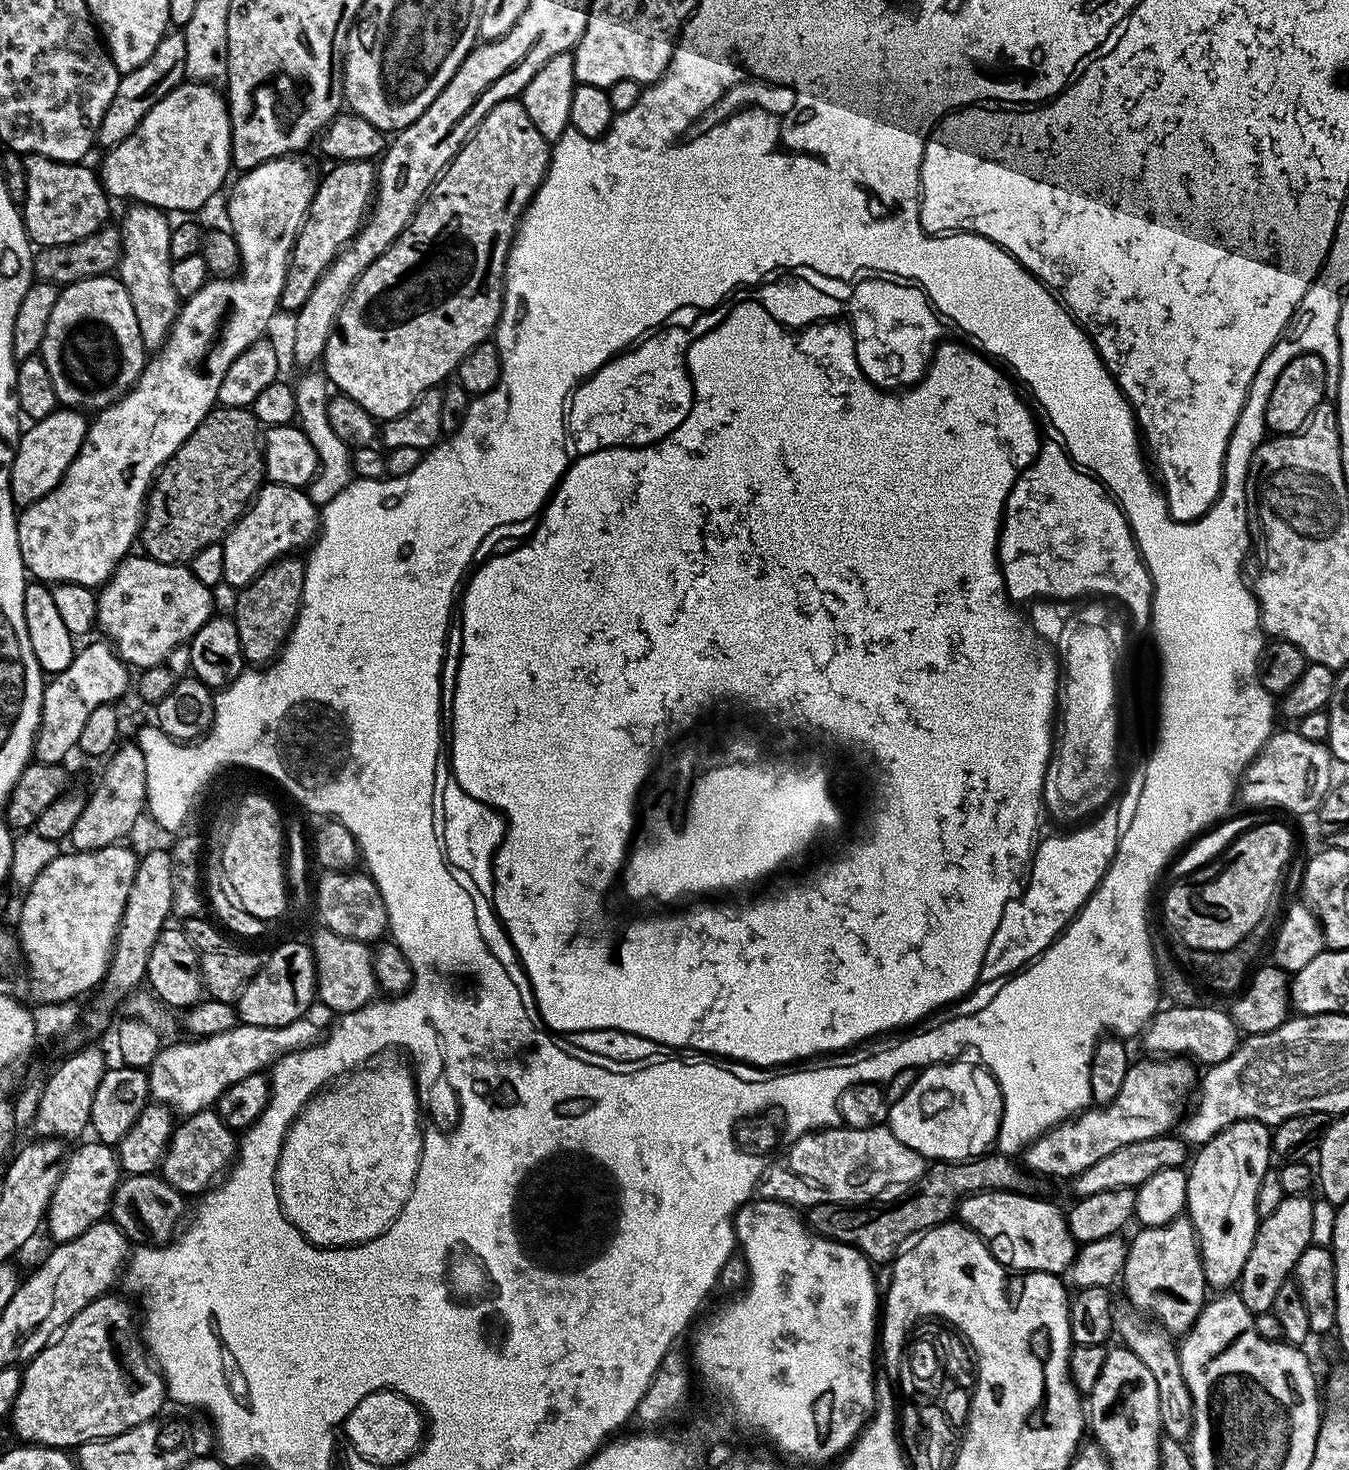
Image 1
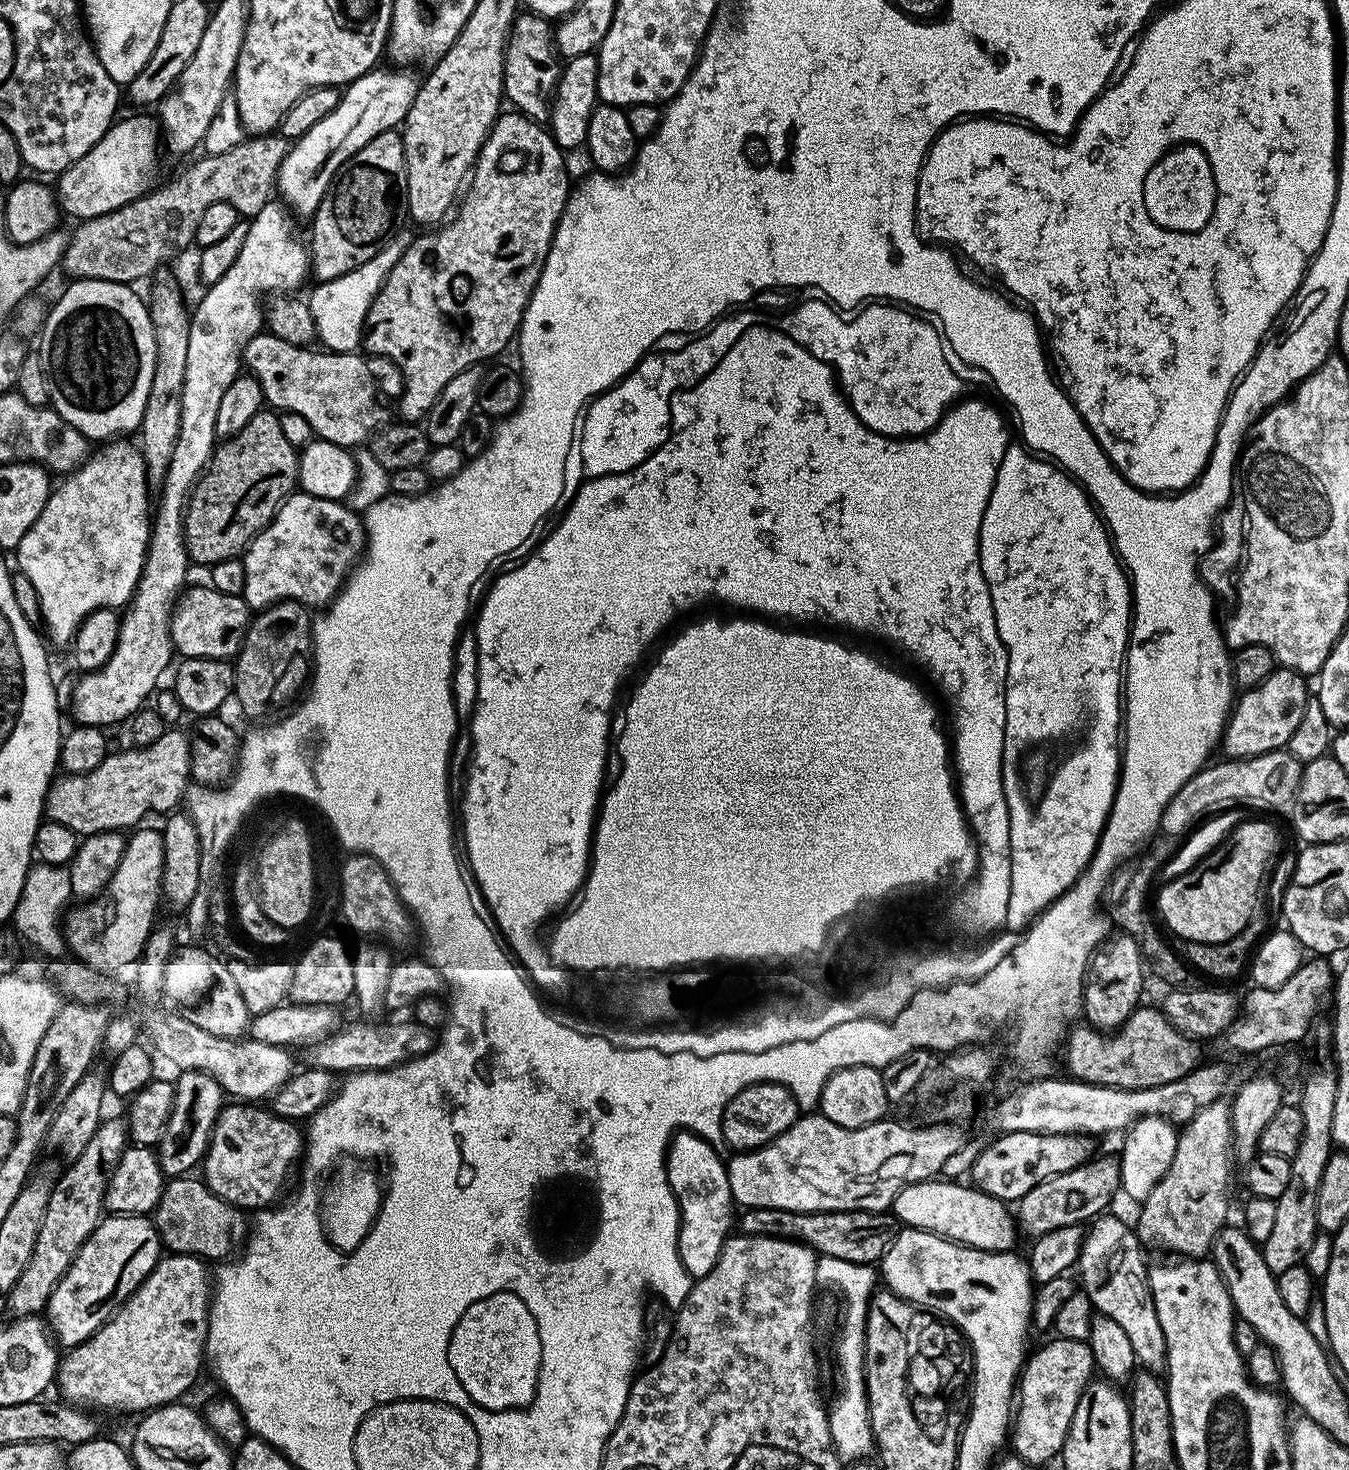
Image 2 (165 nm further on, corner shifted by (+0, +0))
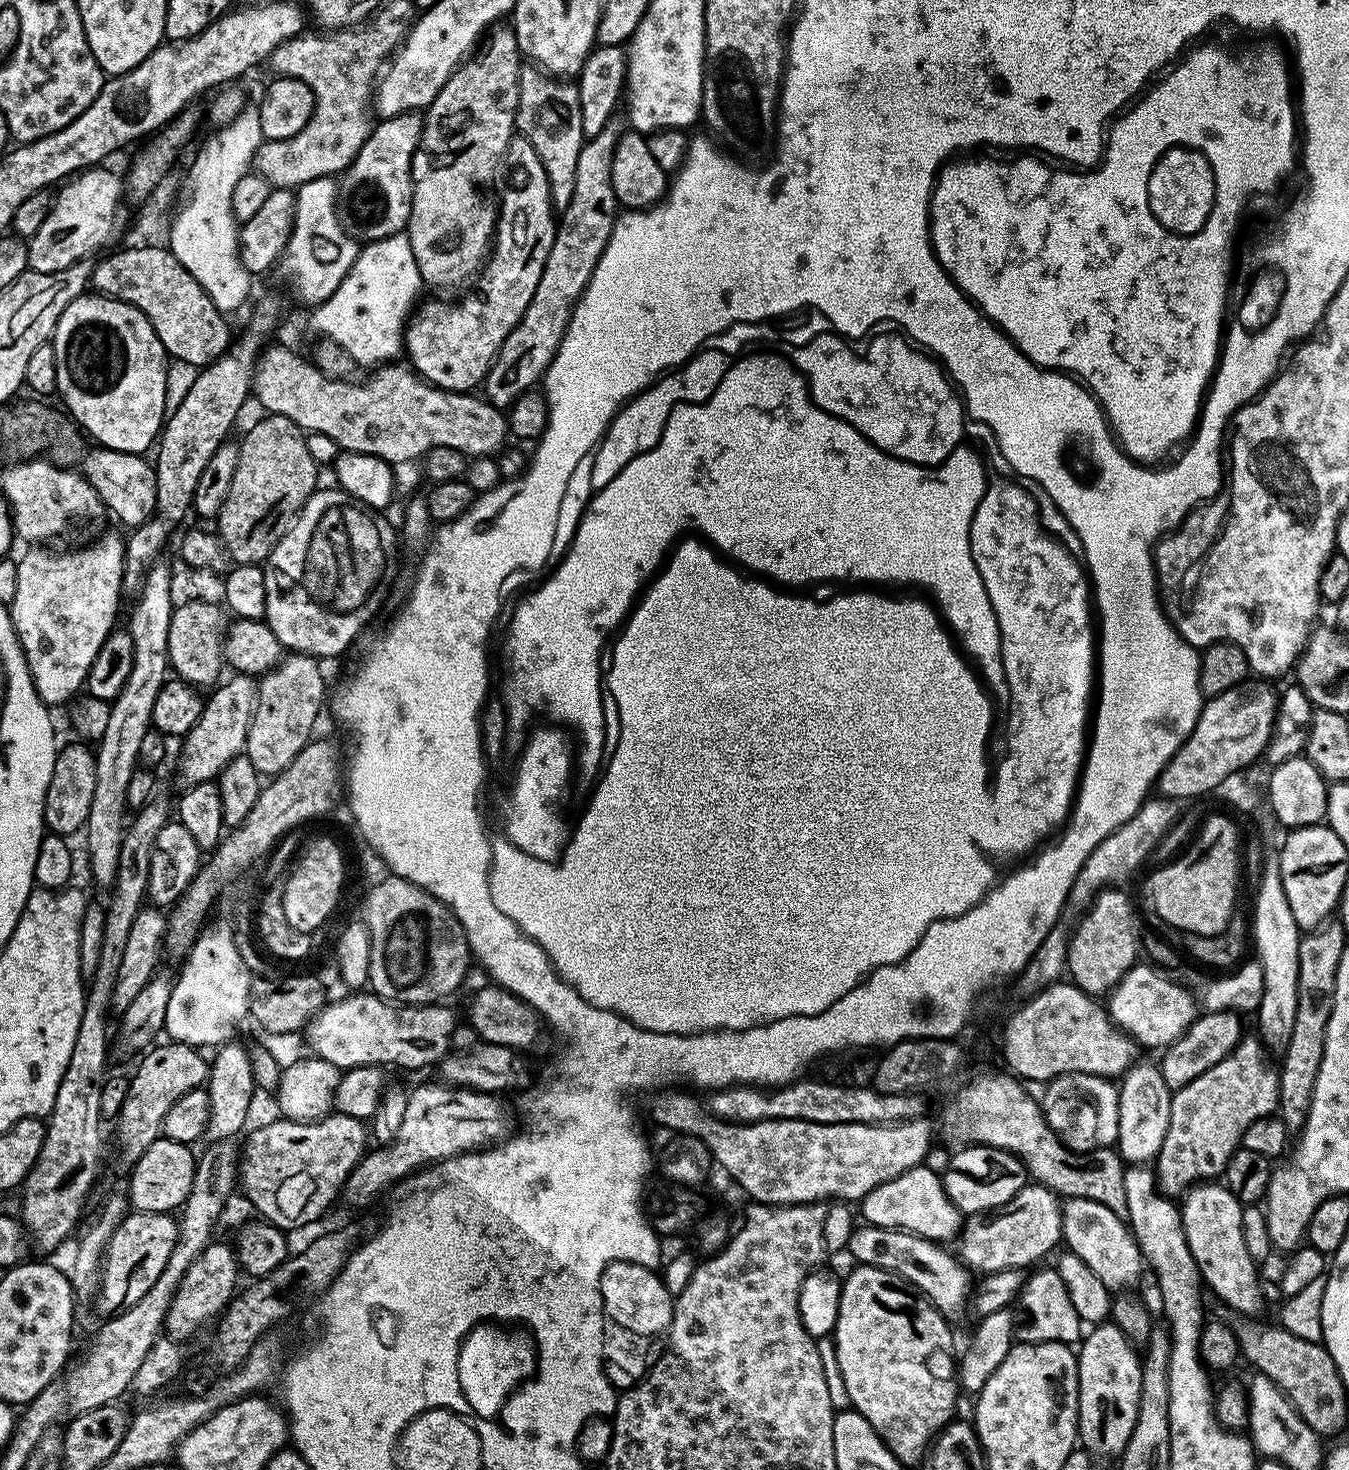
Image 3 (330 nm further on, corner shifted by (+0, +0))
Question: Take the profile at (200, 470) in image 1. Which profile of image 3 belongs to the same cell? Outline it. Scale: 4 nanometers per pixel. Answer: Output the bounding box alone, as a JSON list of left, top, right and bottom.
[215,415,318,565]

